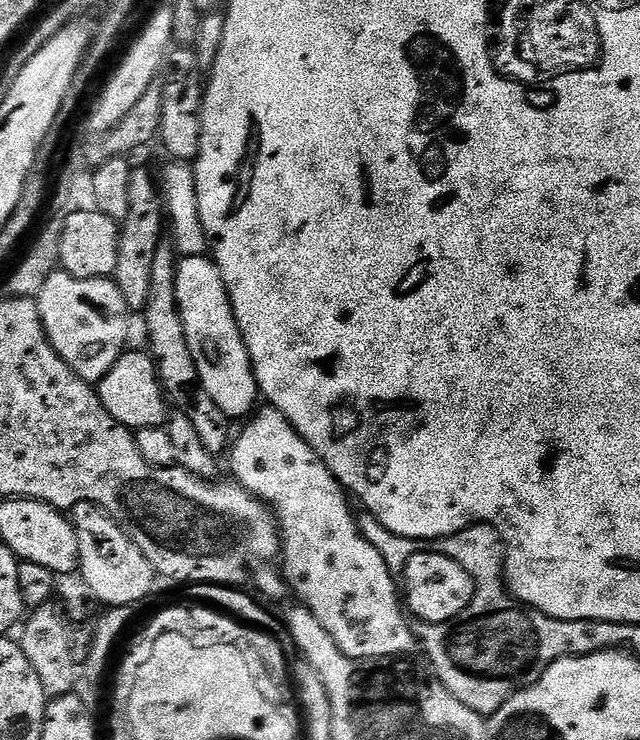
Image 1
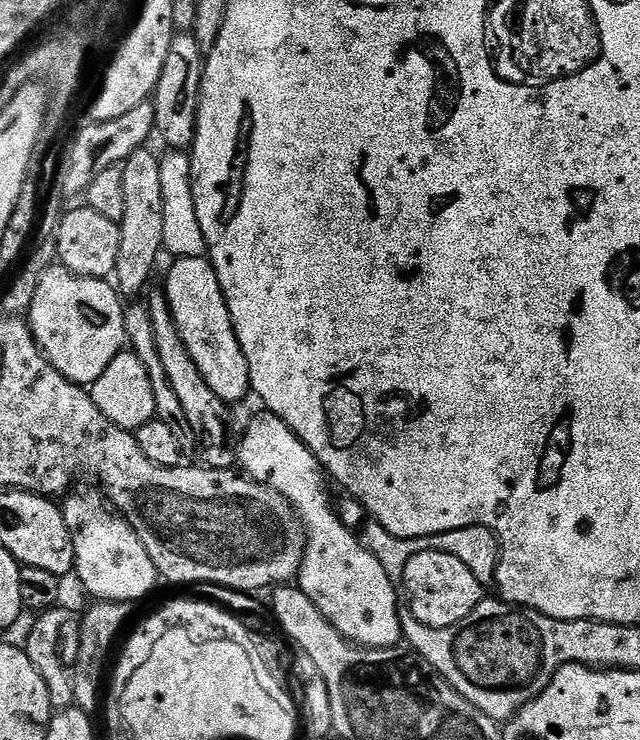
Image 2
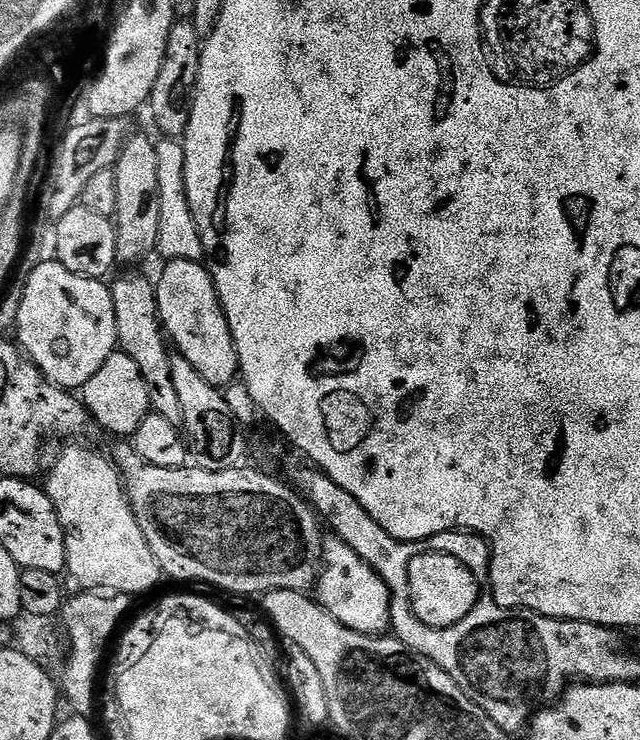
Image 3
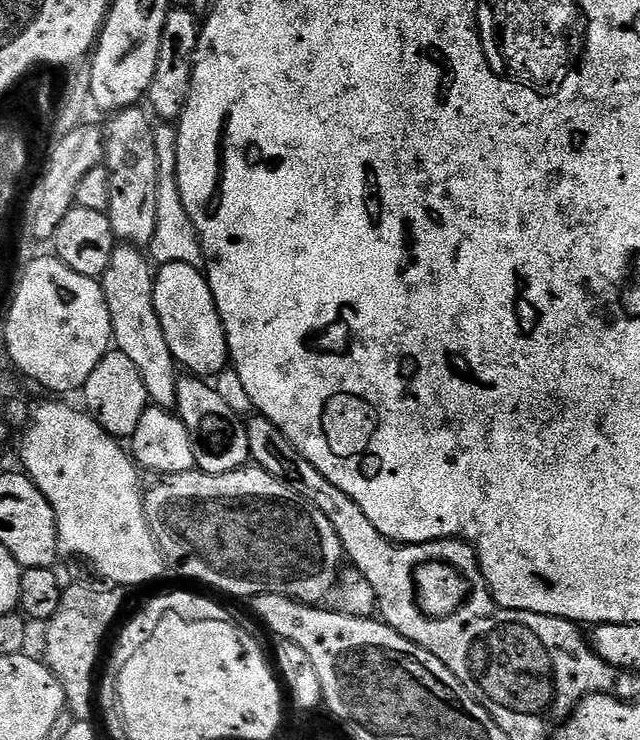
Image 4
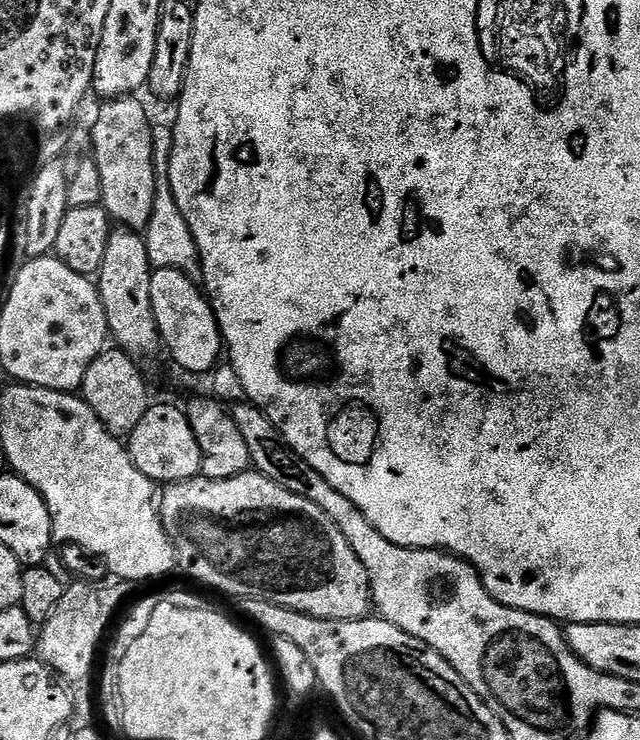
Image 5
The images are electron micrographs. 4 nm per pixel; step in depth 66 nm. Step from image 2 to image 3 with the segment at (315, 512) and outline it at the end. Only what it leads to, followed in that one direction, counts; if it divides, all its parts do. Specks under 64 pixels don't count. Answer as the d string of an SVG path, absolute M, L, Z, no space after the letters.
M335 538L325 539L324 562L320 570L320 578L314 585L314 599L327 612L334 614L342 626L350 630L358 630L358 634L382 636L391 629L390 606L392 595L378 573L358 558L346 542Z

